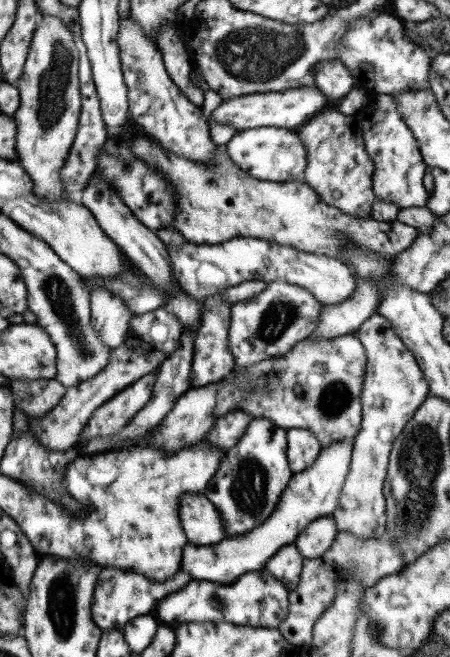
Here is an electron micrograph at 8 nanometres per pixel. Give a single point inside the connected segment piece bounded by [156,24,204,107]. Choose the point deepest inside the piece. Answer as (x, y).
(179, 67)

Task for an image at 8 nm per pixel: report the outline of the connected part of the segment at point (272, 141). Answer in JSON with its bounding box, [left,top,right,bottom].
[225,127,308,182]

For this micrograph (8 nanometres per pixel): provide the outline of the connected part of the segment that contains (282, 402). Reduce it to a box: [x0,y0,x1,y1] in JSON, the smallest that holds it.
[220,334,367,448]

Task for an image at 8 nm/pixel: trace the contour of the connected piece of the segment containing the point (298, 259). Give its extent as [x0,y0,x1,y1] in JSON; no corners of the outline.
[166,237,356,305]

